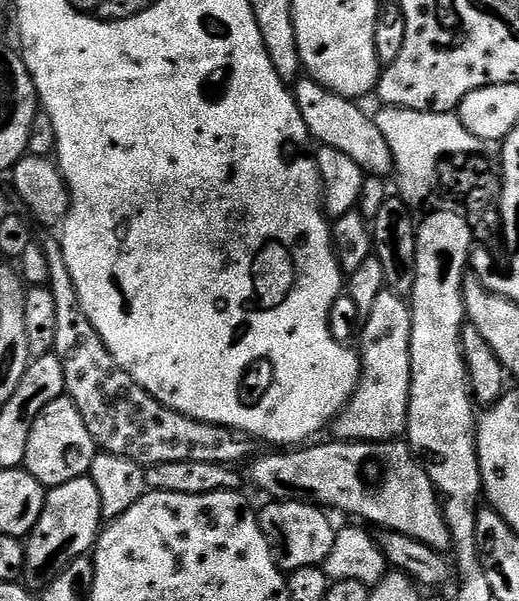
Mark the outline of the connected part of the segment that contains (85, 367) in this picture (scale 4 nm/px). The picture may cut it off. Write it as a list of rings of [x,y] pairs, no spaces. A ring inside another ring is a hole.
[[[46,233],[40,239],[44,249],[44,257],[48,261],[48,286],[56,304],[56,341],[53,354],[60,357],[60,365],[64,365],[64,381],[66,395],[80,409],[80,417],[84,417],[84,425],[88,425],[88,433],[92,433],[95,448],[107,451],[120,457],[128,457],[132,461],[146,467],[160,465],[164,461],[208,461],[209,463],[225,463],[238,465],[241,459],[249,460],[255,454],[255,440],[233,431],[230,427],[221,427],[215,423],[205,423],[199,419],[189,419],[171,407],[165,407],[156,397],[152,397],[114,360],[112,353],[104,345],[100,333],[88,321],[84,309],[80,305],[80,297],[76,293],[76,285],[72,281],[72,273],[68,273],[68,265],[64,261],[61,242],[54,239],[53,234]]]

